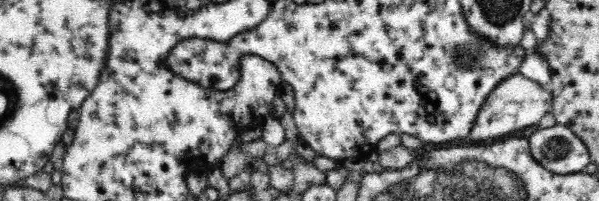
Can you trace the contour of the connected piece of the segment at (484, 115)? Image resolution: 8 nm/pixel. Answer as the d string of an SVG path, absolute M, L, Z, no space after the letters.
M520 72L506 77L499 83L478 111L474 126L469 132L473 144L485 144L503 139L515 131L538 125L541 117L552 111L552 95L547 87L528 79Z

